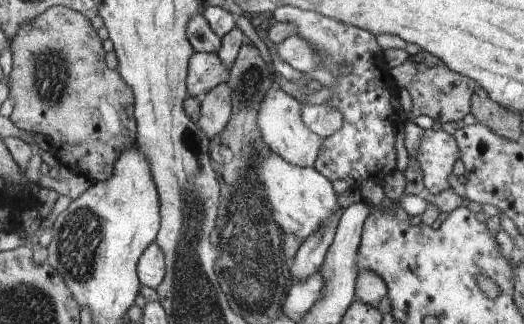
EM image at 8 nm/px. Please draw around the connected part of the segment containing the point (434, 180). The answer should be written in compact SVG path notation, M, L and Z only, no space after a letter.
M440 126L424 129L416 158L423 176L425 192L435 195L450 188L448 176L452 172L452 165L459 158L453 135L444 132Z

